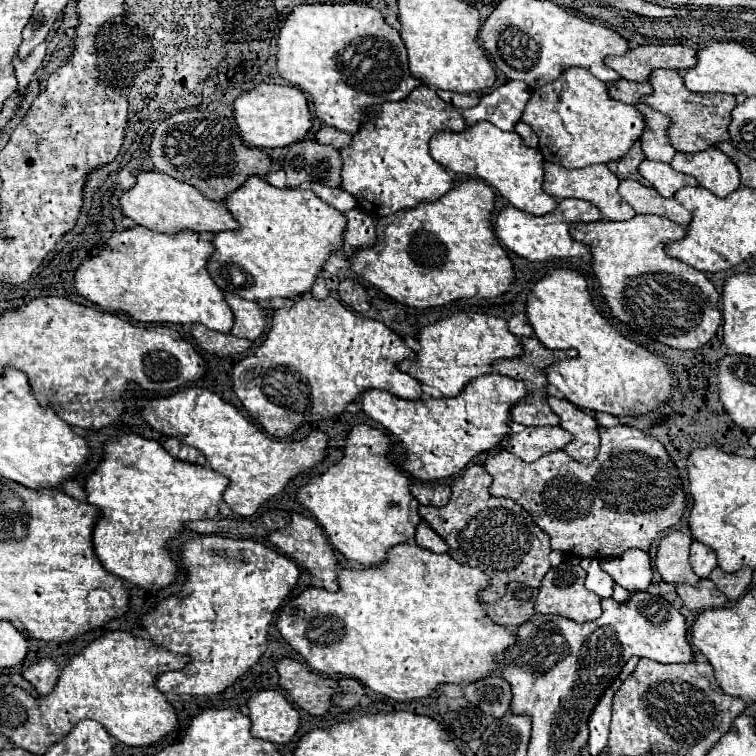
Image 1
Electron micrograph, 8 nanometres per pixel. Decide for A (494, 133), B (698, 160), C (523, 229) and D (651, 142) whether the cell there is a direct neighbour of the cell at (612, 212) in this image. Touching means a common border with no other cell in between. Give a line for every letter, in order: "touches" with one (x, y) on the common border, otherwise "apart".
A: touches (542, 184)
B: apart
C: touches (587, 200)
D: apart

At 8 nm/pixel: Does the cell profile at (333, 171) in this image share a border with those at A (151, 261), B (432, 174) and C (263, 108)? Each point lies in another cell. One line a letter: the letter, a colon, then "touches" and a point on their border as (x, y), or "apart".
A: apart
B: touches (341, 166)
C: touches (295, 141)

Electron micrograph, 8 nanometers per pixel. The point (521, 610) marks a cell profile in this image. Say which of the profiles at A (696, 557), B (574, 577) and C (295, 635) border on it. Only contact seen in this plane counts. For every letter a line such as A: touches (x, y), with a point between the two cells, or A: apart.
A: apart
B: touches (534, 601)
C: touches (492, 619)

